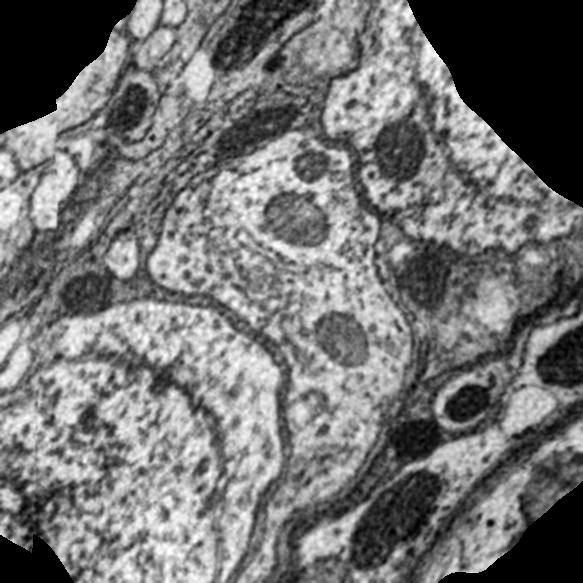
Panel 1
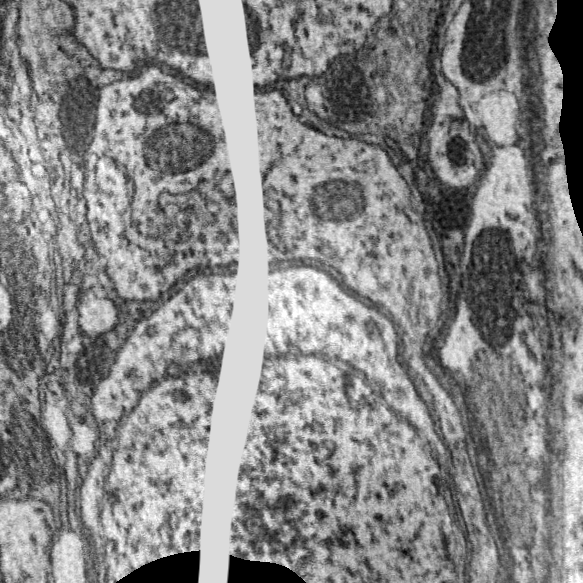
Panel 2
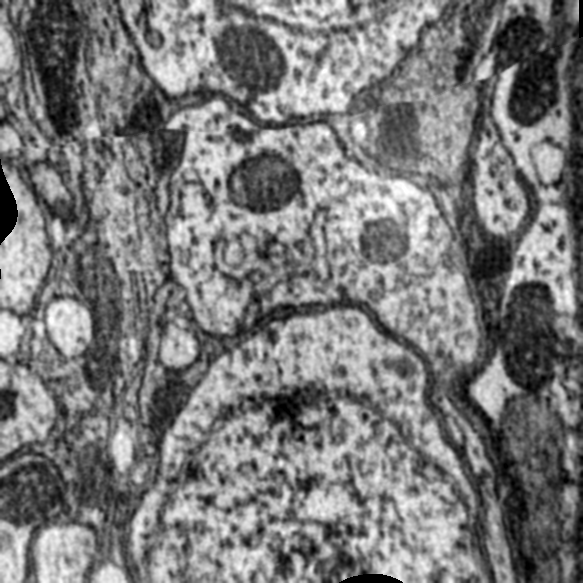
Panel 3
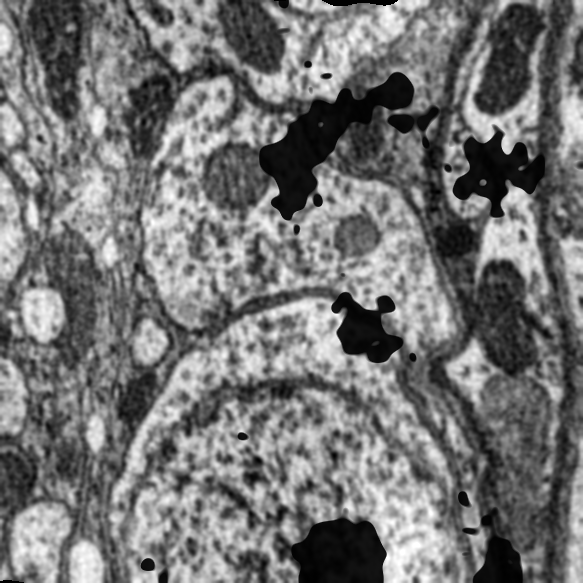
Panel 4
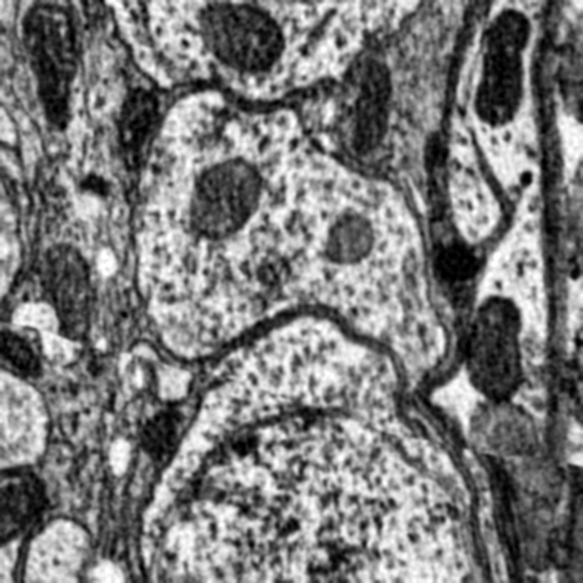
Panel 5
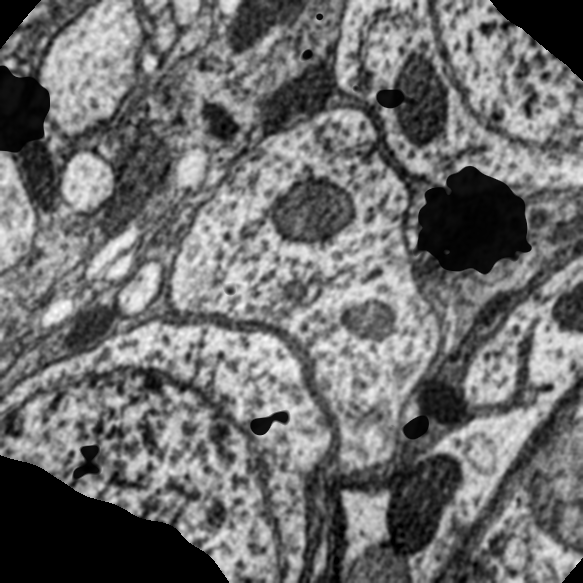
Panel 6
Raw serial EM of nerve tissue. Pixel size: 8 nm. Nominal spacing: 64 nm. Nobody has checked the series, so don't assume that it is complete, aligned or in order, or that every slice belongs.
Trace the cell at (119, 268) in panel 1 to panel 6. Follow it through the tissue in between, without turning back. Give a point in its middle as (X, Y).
(146, 285)

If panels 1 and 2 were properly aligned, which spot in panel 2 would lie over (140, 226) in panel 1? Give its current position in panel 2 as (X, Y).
(90, 271)

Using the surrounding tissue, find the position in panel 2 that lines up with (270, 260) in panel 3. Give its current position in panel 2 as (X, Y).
(182, 224)

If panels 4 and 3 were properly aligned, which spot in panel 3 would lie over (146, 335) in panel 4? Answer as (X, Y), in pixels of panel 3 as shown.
(172, 346)

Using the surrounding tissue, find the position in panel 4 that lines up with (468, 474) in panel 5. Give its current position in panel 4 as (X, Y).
(450, 456)

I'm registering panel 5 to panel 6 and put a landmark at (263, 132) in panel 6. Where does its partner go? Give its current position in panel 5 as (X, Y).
(131, 176)

